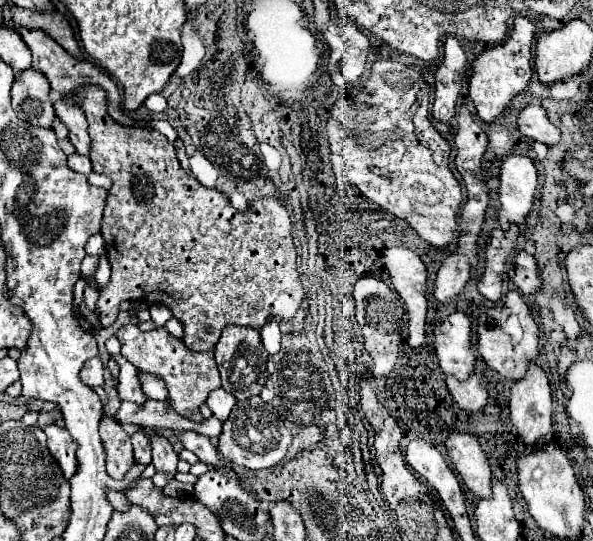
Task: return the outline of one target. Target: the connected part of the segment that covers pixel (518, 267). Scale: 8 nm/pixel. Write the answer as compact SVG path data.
M520 251L514 259L514 267L510 269L510 279L522 295L536 295L542 287L538 261L526 251Z

